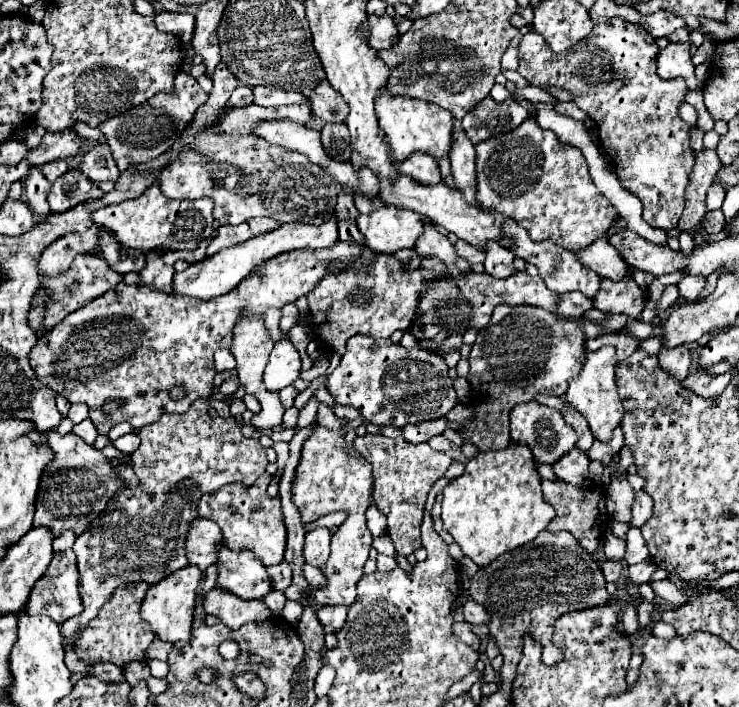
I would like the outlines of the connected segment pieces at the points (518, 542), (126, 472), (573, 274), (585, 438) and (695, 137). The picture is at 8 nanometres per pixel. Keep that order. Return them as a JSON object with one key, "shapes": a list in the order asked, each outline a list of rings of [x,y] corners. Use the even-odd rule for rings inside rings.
{"shapes":[[[[512,443],[506,449],[500,451],[480,451],[474,455],[468,463],[464,473],[450,481],[448,487],[444,487],[444,499],[442,499],[442,523],[444,529],[454,537],[454,541],[460,545],[466,557],[470,557],[478,567],[490,565],[498,555],[512,551],[516,547],[522,547],[538,537],[540,531],[546,529],[546,525],[554,519],[556,511],[554,507],[544,499],[540,489],[540,475],[534,465],[532,451],[528,445]]],[[[48,431],[48,445],[56,453],[56,459],[42,473],[34,525],[54,529],[54,537],[66,529],[80,535],[88,523],[104,511],[114,495],[122,493],[126,487],[132,491],[138,487],[138,477],[130,465],[110,463],[94,445],[88,445],[74,433],[58,435],[56,431]]],[[[480,207],[484,213],[488,213],[488,215],[492,215],[494,217],[494,223],[500,227],[500,231],[502,231],[502,239],[500,241],[504,241],[504,245],[508,247],[508,251],[512,251],[516,257],[520,257],[520,259],[524,259],[526,263],[532,263],[532,265],[536,265],[536,269],[538,269],[538,273],[540,273],[540,277],[544,279],[544,283],[546,283],[546,287],[550,289],[550,291],[554,291],[554,293],[568,293],[568,291],[580,291],[580,293],[584,293],[586,297],[594,297],[596,293],[598,293],[598,289],[600,289],[600,275],[596,275],[594,271],[590,271],[590,269],[586,269],[568,249],[564,249],[564,247],[560,247],[560,245],[554,245],[554,243],[534,243],[530,237],[528,237],[528,233],[526,233],[526,229],[522,229],[514,219],[510,219],[510,217],[506,217],[504,213],[498,213],[498,211],[494,211],[494,209],[486,209],[486,207]]],[[[567,402],[565,409],[566,411],[563,413],[564,419],[566,419],[566,421],[576,429],[576,433],[578,433],[578,447],[580,447],[584,453],[588,453],[588,449],[592,447],[595,438],[590,431],[586,419]]],[[[692,125],[690,131],[688,131],[688,137],[690,137],[690,147],[694,151],[700,151],[702,149],[702,139],[704,139],[704,131],[698,127],[698,125]]]]}

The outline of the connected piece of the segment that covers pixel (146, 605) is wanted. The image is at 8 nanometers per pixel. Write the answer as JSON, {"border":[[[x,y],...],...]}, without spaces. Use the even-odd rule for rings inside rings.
{"border":[[[188,565],[184,569],[178,569],[176,573],[170,573],[162,581],[148,587],[146,597],[142,601],[140,617],[152,627],[152,631],[162,641],[188,641],[190,639],[190,627],[194,617],[194,603],[196,603],[196,587],[202,579],[202,571],[196,565]]]}

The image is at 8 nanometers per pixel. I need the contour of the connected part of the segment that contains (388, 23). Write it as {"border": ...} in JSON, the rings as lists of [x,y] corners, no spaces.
{"border":[[[370,15],[368,21],[370,21],[370,47],[382,51],[382,49],[392,49],[398,43],[400,33],[390,15],[382,15],[382,17]]]}

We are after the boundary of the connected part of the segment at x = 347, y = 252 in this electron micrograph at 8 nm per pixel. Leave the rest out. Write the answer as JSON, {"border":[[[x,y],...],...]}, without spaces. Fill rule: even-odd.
{"border":[[[334,243],[330,249],[324,251],[290,251],[282,253],[264,265],[252,275],[248,275],[238,287],[234,287],[230,293],[210,299],[210,301],[198,301],[192,297],[178,297],[170,293],[160,293],[144,285],[124,285],[118,283],[114,289],[106,291],[102,297],[96,297],[94,301],[86,303],[82,309],[70,313],[62,323],[58,323],[50,333],[44,333],[34,349],[30,351],[30,365],[38,379],[42,379],[44,385],[50,385],[56,393],[62,393],[70,403],[86,403],[90,409],[90,419],[94,421],[98,433],[106,435],[116,423],[128,421],[132,427],[142,429],[146,425],[152,425],[166,413],[182,413],[186,411],[194,399],[208,397],[214,387],[214,351],[222,347],[230,347],[234,339],[234,327],[236,323],[246,317],[252,319],[254,313],[262,317],[268,309],[280,309],[288,303],[294,303],[300,295],[306,295],[318,281],[332,273],[328,267],[334,261],[346,263],[358,257],[358,249],[362,245],[352,243]],[[182,385],[186,389],[186,395],[178,401],[170,397],[172,387]],[[106,401],[124,401],[118,409],[112,413],[104,413]]]}

